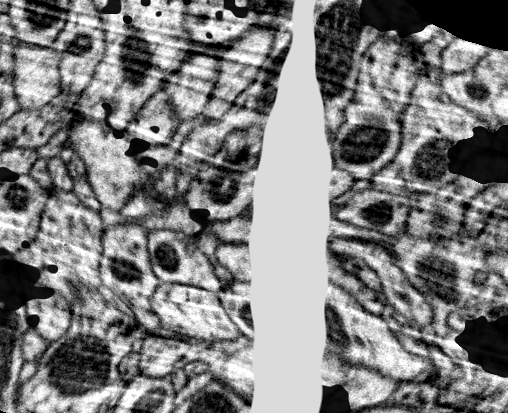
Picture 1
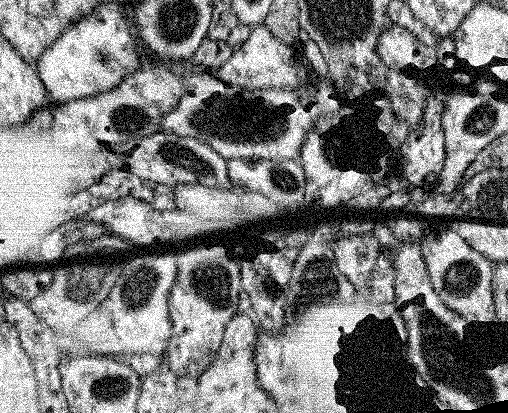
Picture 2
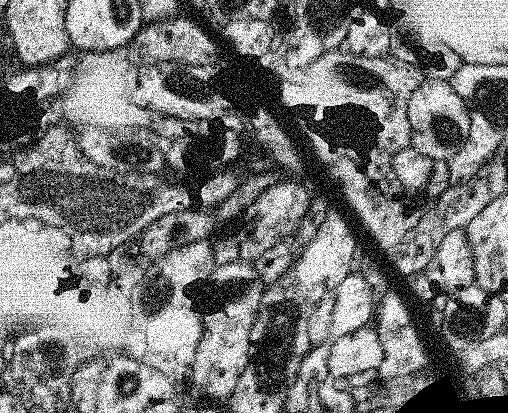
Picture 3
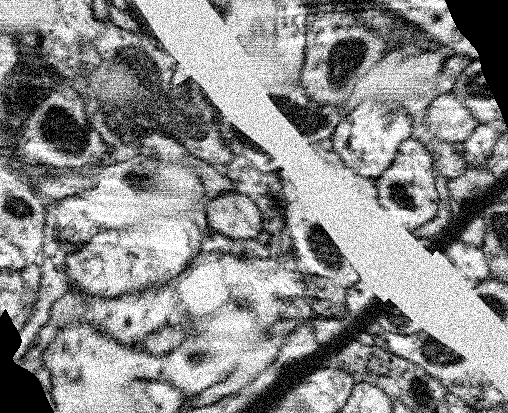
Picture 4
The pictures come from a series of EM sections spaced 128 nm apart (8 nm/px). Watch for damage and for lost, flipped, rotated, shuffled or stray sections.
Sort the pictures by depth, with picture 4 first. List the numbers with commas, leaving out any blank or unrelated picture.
4, 3, 1, 2

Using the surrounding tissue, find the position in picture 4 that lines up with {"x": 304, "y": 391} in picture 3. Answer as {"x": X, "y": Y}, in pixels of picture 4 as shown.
{"x": 104, "y": 376}

